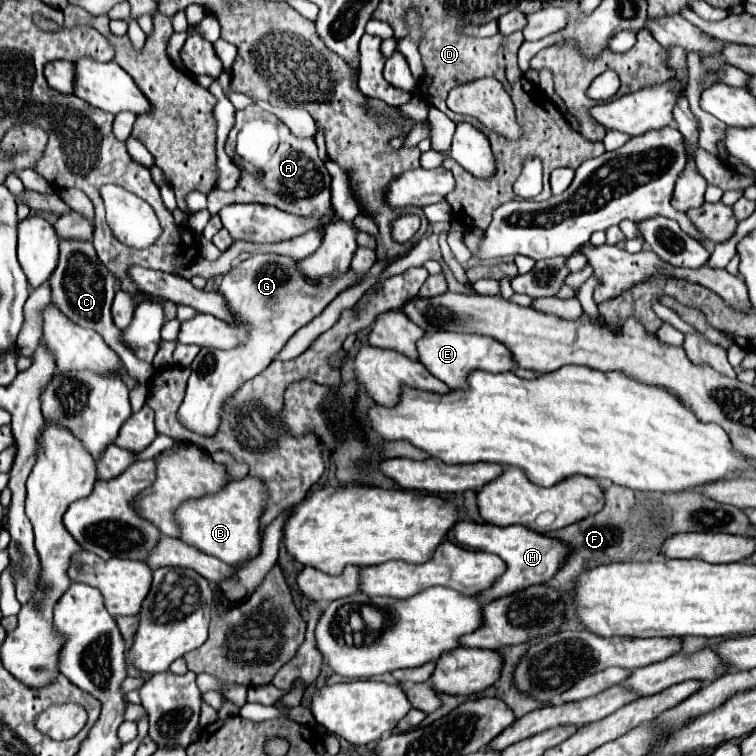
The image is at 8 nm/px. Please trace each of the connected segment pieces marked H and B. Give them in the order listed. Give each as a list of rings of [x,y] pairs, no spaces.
[[[459,521],[455,523],[449,533],[447,533],[447,541],[451,543],[457,543],[457,545],[465,545],[469,549],[479,549],[479,551],[489,551],[489,553],[495,553],[499,555],[507,569],[501,577],[497,577],[497,581],[481,591],[481,595],[477,595],[477,599],[481,603],[489,603],[489,601],[495,601],[495,599],[501,599],[505,595],[511,595],[511,593],[517,593],[517,591],[523,591],[535,583],[543,583],[543,581],[549,581],[557,569],[561,567],[561,561],[565,559],[567,555],[567,547],[557,541],[557,539],[549,539],[545,535],[539,535],[535,531],[529,531],[527,527],[523,525],[507,525],[507,527],[495,527],[491,523],[469,523],[469,521]]]
[[[245,477],[241,481],[227,483],[219,493],[183,501],[175,509],[175,521],[181,531],[179,539],[207,555],[225,561],[227,565],[237,565],[247,557],[255,557],[261,551],[259,517],[263,513],[263,507],[265,507],[265,487],[257,479]]]

